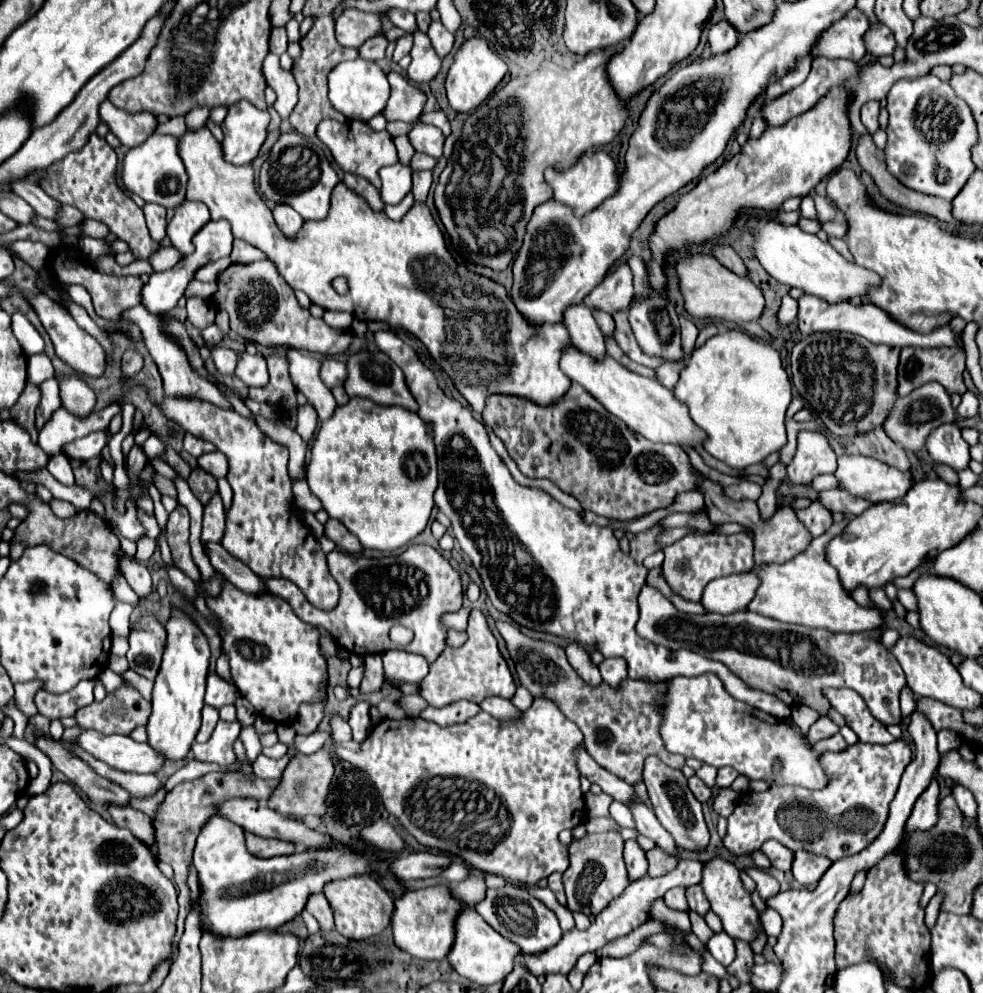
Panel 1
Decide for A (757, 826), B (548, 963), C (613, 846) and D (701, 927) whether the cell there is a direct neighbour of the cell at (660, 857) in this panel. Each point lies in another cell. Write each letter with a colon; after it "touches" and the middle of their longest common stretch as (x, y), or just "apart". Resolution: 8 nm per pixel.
A: apart
B: touches (664, 874)
C: apart
D: apart

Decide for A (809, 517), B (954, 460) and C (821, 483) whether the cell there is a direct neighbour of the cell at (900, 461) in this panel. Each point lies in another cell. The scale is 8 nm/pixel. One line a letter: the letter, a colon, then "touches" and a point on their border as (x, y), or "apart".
A: apart
B: apart
C: apart

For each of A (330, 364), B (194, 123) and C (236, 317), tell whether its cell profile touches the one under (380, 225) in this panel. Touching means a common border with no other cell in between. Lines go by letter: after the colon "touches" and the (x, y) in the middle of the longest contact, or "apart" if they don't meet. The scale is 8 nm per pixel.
A: apart
B: touches (197, 130)
C: touches (281, 274)

